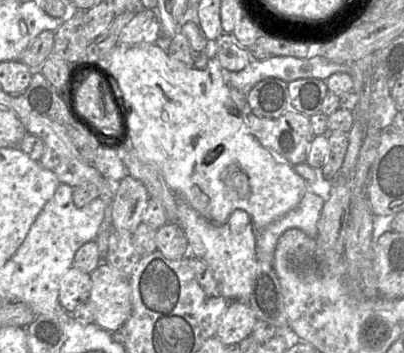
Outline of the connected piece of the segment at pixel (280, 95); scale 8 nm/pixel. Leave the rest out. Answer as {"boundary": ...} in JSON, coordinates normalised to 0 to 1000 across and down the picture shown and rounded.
{"boundary":[[[656,221],[636,232],[609,269],[621,314],[656,334],[686,334],[713,314],[713,232],[693,221]]]}

